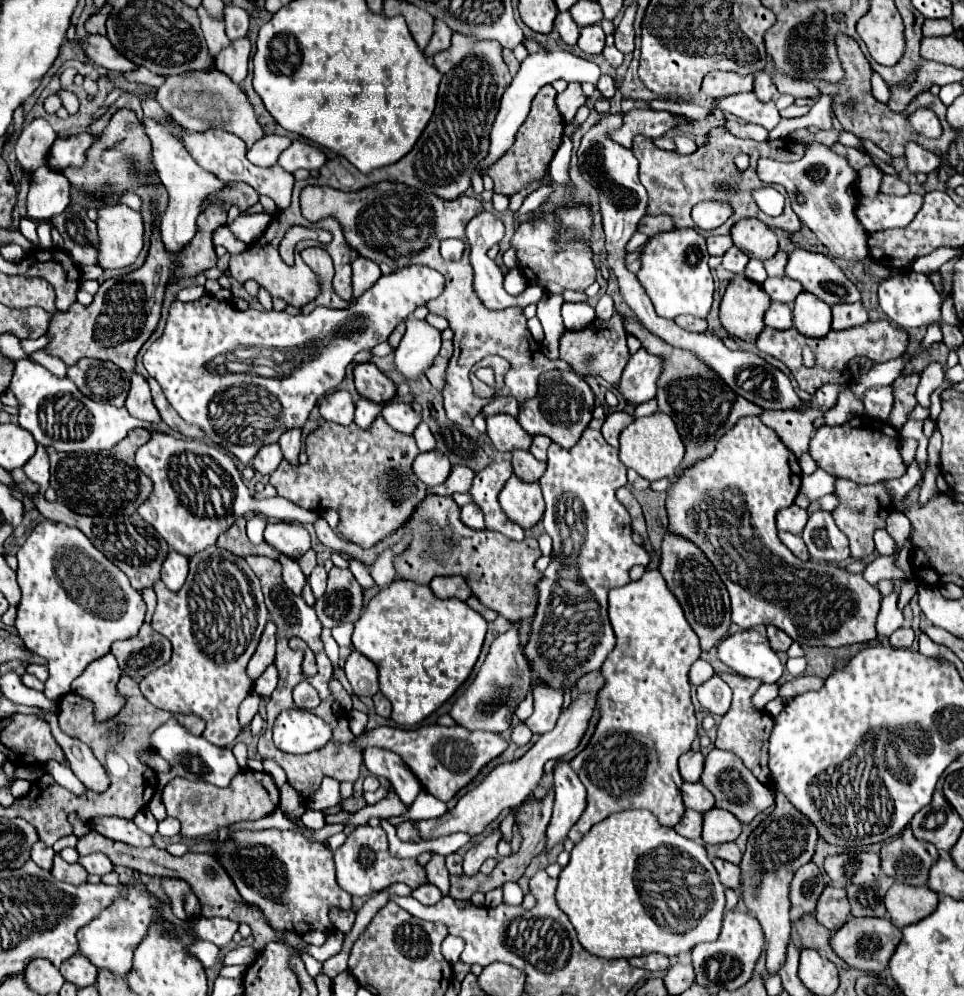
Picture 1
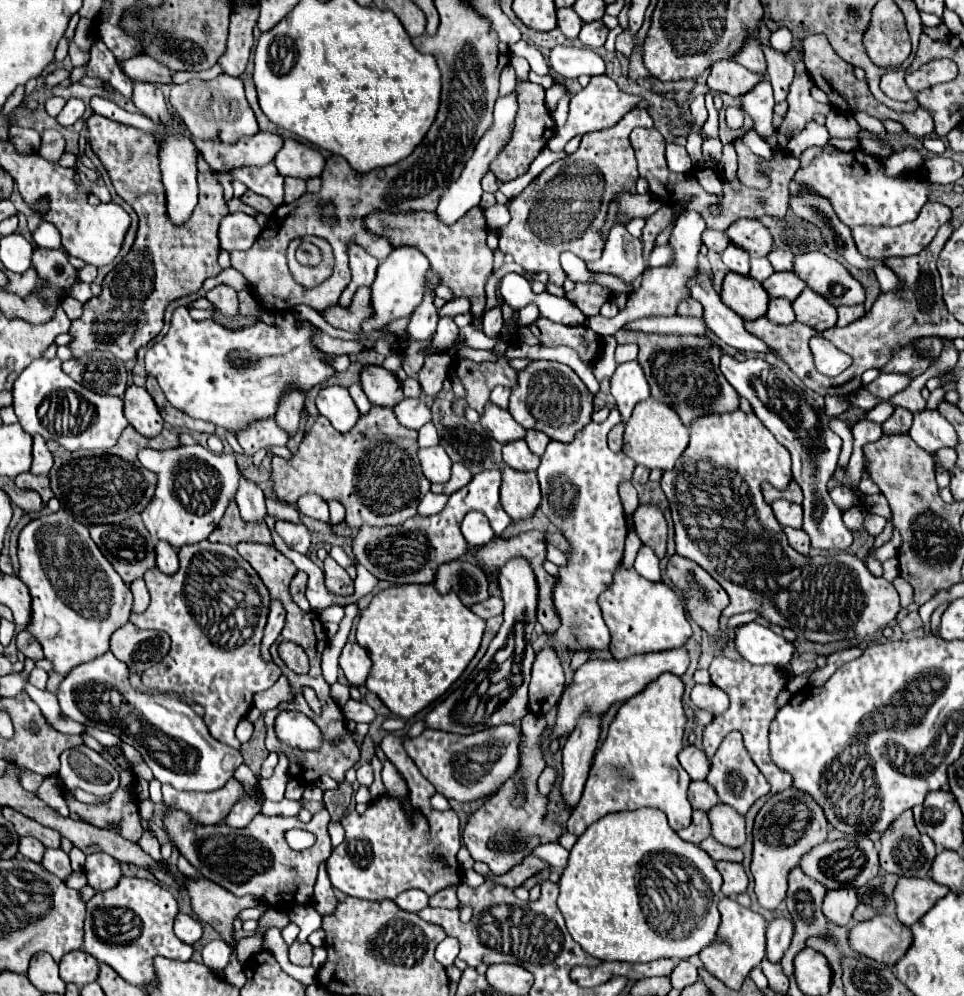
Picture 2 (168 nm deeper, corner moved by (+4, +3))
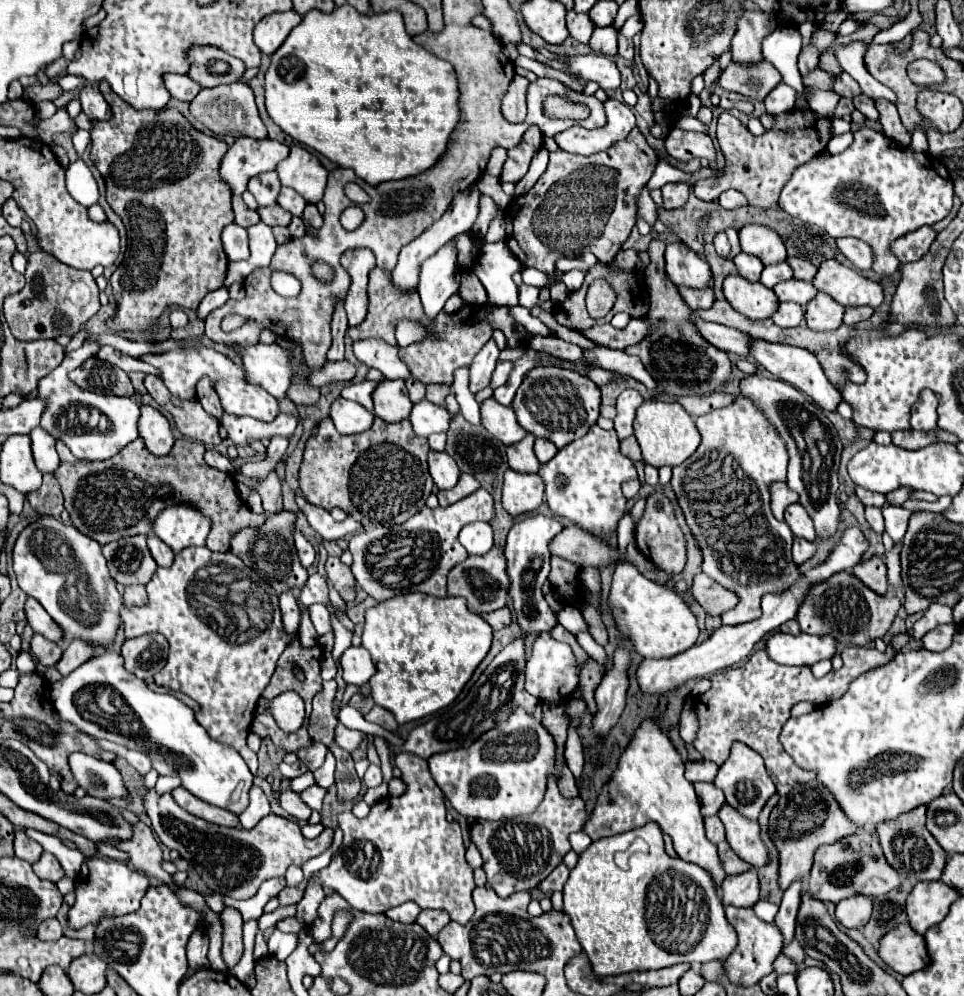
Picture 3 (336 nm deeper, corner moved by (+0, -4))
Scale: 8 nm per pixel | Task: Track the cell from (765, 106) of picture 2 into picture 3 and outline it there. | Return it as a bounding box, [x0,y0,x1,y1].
[764,83,796,113]

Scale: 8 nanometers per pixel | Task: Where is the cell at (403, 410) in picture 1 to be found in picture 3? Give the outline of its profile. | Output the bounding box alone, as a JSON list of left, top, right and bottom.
[410,399,450,437]

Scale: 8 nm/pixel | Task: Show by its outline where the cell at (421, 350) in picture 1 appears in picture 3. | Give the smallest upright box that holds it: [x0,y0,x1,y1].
[416,239,460,319]

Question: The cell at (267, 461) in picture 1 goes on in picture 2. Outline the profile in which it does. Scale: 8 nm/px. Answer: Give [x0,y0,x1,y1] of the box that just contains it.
[238,418,288,456]

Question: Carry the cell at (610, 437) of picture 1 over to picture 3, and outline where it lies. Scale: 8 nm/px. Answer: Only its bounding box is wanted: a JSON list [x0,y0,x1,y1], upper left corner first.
[620,437,642,461]

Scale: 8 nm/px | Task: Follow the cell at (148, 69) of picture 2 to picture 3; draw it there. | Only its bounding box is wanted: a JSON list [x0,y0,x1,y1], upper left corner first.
[164,75,202,103]

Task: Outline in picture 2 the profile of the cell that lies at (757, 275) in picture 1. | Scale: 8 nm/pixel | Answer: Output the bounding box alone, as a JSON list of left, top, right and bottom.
[750,258,774,282]

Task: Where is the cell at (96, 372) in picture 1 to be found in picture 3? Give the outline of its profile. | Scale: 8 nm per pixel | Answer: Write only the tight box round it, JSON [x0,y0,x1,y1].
[70,359,134,397]

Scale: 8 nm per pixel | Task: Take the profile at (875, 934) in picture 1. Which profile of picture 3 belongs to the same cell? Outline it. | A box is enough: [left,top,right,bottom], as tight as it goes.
[878,923,930,975]

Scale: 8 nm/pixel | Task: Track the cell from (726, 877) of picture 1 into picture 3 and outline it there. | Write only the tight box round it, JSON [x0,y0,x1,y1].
[722,869,758,907]

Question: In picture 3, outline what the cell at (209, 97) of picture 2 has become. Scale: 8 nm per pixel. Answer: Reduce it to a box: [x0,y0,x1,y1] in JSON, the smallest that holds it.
[190,83,266,139]

